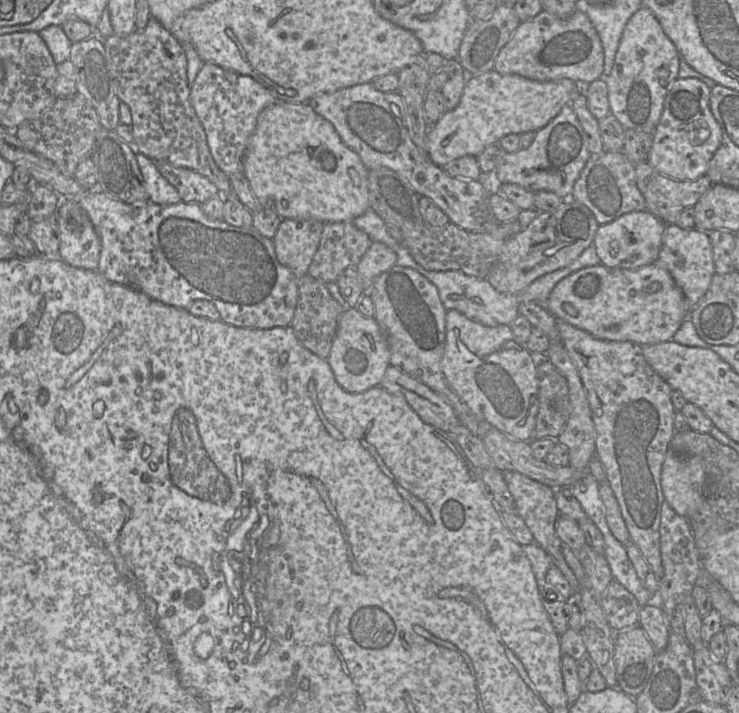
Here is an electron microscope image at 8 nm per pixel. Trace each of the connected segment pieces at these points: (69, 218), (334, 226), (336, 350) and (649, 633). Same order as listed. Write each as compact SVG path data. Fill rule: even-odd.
M61 197L55 215L60 229L60 259L76 268L97 271L101 241L87 212L75 199Z
M353 221L324 223L319 247L307 273L323 283L336 281L346 268L357 266L371 244L370 237L355 227Z
M354 307L344 309L327 361L336 381L346 391L360 393L379 386L390 365L390 350L375 318L362 315Z
M646 605L640 608L639 625L655 650L663 650L668 643L670 626L660 605Z

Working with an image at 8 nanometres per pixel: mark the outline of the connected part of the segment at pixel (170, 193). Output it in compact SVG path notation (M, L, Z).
M135 142L129 145L136 154L149 200L159 205L172 205L181 202L178 191L160 174L155 162L139 152Z

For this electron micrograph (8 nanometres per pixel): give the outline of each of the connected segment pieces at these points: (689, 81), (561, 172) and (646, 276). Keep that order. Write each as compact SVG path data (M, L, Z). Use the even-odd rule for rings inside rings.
M677 78L671 85L647 156L647 162L659 173L678 181L696 180L706 174L708 164L721 143L721 128L709 106L710 91L697 78Z
M568 103L562 107L559 114L545 127L535 132L534 141L528 148L519 149L510 154L502 154L495 169L497 184L516 184L532 192L549 191L555 193L563 200L570 199L574 183L590 156L587 147L587 136L572 108L572 105Z
M658 262L636 269L610 268L601 263L584 267L556 284L545 307L555 318L560 318L597 339L630 341L639 345L670 341L688 317L688 306L682 290L668 270ZM564 303L572 305L577 310L577 315L568 314L563 308Z

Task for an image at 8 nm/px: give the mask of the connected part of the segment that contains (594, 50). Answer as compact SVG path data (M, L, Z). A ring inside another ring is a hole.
M580 6L567 17L558 17L543 9L534 18L521 23L500 50L494 70L502 75L515 74L541 82L570 79L586 87L601 77L603 66L600 38Z

